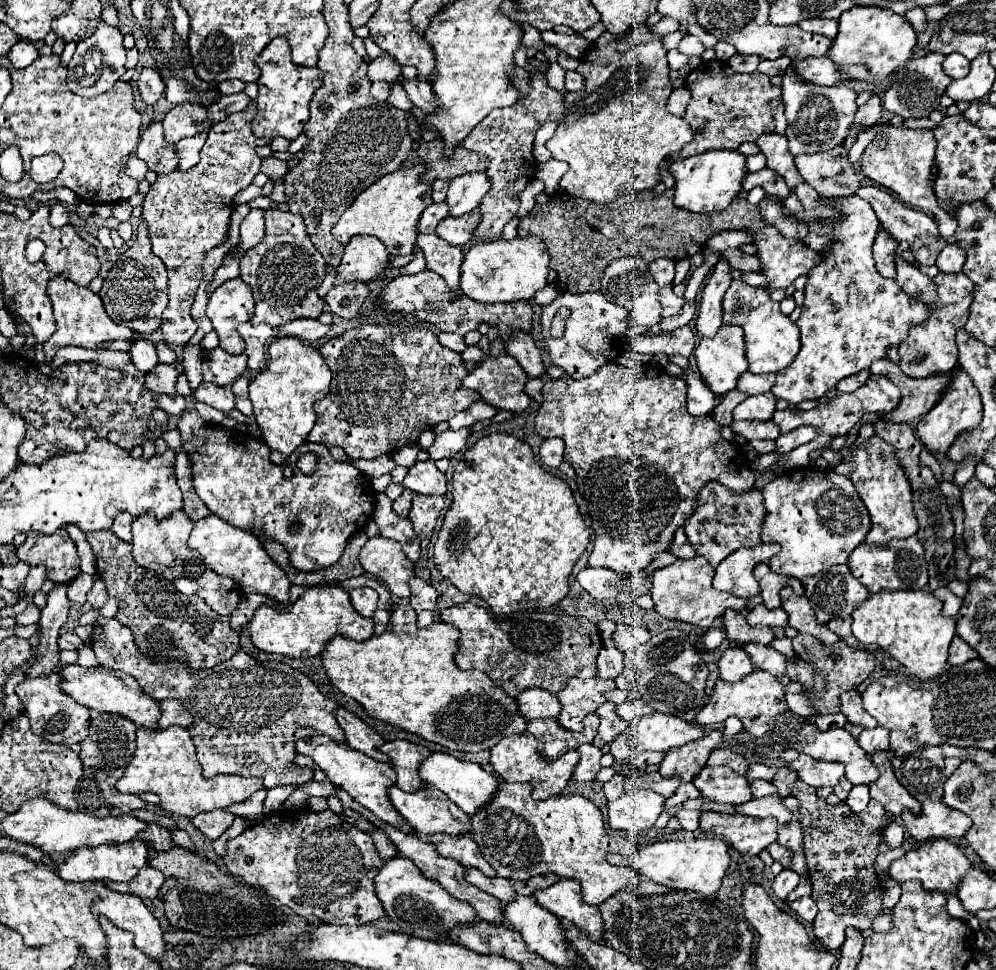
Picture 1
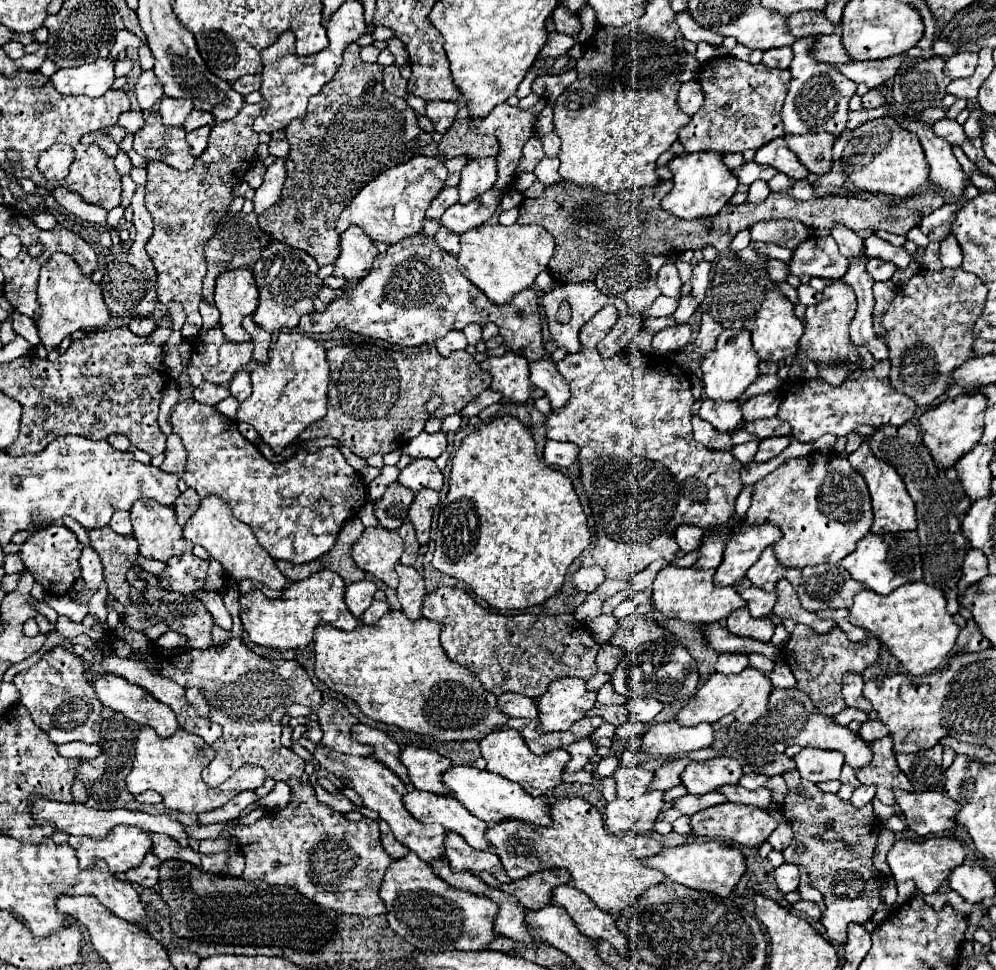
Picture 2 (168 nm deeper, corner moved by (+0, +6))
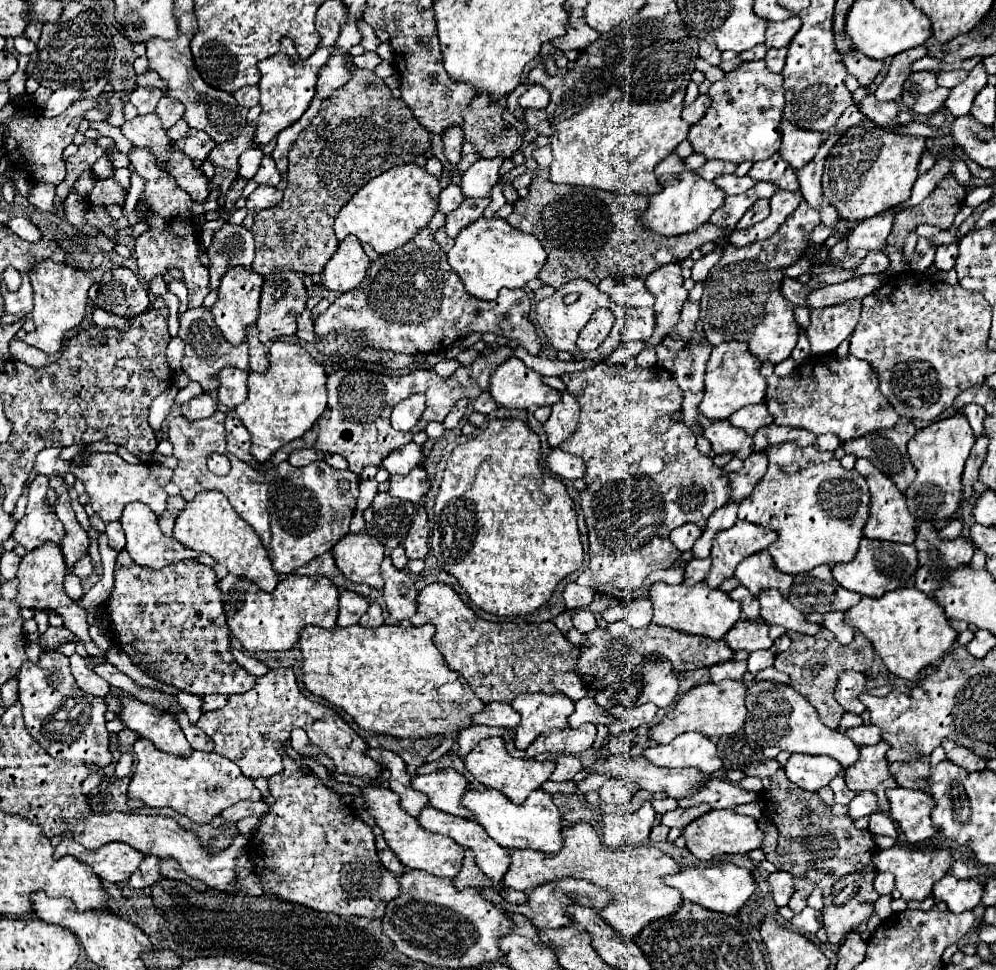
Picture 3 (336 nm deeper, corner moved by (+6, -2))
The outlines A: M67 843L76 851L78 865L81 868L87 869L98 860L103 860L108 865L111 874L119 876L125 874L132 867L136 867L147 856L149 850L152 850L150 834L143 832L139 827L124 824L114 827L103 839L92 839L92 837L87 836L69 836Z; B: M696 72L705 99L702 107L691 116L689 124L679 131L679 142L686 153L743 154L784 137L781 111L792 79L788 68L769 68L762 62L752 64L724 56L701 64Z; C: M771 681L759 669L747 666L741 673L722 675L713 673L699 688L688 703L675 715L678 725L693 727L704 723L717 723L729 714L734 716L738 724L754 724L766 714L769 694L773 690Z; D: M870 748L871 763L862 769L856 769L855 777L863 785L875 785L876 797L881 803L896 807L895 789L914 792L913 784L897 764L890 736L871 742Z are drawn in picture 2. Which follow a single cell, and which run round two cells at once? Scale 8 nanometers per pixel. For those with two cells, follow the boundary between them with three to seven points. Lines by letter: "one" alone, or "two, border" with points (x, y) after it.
A: one
B: one
C: one
D: one

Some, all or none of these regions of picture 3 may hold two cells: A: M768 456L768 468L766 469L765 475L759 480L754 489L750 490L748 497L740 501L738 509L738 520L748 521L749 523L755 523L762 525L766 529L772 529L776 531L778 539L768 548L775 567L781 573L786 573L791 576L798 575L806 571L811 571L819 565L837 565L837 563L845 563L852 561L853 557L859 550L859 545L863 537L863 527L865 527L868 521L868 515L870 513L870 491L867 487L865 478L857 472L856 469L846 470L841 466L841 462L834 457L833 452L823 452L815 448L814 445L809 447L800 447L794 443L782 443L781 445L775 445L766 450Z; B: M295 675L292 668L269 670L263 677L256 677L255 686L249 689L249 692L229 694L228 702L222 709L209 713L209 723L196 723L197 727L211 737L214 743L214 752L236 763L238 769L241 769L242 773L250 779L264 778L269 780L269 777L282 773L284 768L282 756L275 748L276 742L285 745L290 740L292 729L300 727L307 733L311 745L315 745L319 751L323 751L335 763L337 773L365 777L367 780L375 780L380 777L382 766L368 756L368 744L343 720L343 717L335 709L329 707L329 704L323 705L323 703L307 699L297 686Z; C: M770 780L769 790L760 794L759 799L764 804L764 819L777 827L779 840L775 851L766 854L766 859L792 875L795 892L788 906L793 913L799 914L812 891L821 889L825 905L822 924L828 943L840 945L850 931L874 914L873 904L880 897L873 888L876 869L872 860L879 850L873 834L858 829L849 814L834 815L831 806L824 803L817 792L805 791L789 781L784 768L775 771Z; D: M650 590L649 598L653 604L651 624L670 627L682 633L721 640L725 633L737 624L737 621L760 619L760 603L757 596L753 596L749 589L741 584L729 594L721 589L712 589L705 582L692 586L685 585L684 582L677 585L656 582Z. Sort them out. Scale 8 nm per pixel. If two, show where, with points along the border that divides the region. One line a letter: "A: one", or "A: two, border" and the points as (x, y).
A: one
B: one
C: one
D: two, border (728, 594), (730, 598), (740, 605), (743, 618)

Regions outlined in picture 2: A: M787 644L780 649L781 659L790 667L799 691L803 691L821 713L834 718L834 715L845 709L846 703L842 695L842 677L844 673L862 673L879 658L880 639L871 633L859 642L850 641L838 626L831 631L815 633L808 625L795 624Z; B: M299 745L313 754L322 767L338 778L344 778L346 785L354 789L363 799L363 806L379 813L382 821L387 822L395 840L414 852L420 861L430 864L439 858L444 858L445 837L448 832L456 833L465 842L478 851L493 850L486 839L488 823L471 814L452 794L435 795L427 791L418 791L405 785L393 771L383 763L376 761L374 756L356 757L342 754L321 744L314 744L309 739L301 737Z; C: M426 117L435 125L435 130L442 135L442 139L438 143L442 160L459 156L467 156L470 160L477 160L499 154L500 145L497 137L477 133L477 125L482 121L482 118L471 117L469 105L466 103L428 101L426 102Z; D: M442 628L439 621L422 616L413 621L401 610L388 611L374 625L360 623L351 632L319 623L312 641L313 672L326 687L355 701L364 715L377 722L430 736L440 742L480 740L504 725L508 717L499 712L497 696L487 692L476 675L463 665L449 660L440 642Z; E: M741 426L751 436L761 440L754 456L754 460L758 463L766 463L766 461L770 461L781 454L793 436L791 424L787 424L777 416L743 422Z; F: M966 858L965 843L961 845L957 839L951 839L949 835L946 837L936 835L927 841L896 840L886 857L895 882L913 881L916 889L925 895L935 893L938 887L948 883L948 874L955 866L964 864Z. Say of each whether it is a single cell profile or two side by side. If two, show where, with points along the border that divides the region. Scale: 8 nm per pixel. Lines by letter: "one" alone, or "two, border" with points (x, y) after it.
A: one
B: two, border (409, 787), (403, 796), (406, 809), (417, 819), (425, 823), (441, 824), (448, 831)
C: two, border (459, 103), (451, 126), (442, 135)
D: one
E: two, border (791, 437), (770, 436), (761, 441)
F: one

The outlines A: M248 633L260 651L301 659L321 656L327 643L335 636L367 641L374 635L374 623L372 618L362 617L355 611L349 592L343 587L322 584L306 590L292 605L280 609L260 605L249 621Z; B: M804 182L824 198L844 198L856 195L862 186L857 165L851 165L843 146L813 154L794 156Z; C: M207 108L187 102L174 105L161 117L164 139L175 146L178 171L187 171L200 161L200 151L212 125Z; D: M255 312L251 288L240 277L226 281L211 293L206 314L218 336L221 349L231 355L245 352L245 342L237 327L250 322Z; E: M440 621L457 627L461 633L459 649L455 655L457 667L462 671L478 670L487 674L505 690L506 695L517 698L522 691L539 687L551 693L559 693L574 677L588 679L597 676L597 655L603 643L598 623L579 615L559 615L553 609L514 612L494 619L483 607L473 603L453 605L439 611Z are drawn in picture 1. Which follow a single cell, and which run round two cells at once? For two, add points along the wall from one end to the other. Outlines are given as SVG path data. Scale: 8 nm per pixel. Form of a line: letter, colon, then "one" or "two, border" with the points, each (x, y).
A: one
B: one
C: two, border (207, 132), (204, 131), (183, 137), (173, 143)
D: one
E: one

